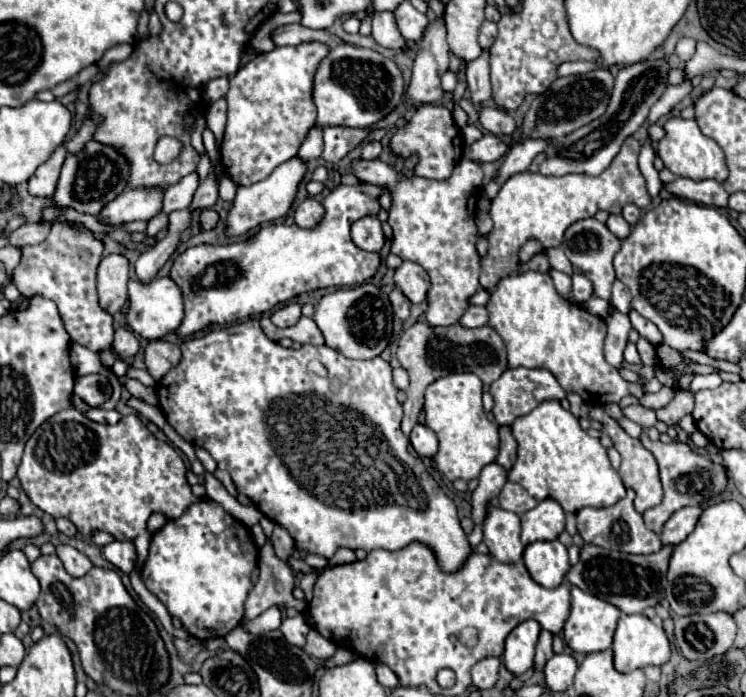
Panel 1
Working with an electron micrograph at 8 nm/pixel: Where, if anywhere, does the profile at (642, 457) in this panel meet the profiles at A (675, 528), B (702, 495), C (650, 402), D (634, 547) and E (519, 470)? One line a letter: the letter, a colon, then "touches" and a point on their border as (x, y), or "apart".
A: apart
B: touches (658, 474)
C: apart
D: touches (633, 501)
E: touches (621, 480)

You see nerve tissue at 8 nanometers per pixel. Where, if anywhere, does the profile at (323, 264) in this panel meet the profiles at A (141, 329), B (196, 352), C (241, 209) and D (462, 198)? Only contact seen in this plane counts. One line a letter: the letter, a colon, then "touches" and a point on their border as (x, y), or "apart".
A: touches (181, 299)
B: touches (221, 326)
C: touches (268, 222)
D: touches (374, 185)

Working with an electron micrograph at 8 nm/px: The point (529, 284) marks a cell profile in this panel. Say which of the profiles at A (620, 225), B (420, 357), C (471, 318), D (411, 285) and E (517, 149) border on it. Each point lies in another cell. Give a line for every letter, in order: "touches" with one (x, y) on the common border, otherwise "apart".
A: apart
B: touches (503, 341)
C: touches (488, 314)
D: apart
E: apart

